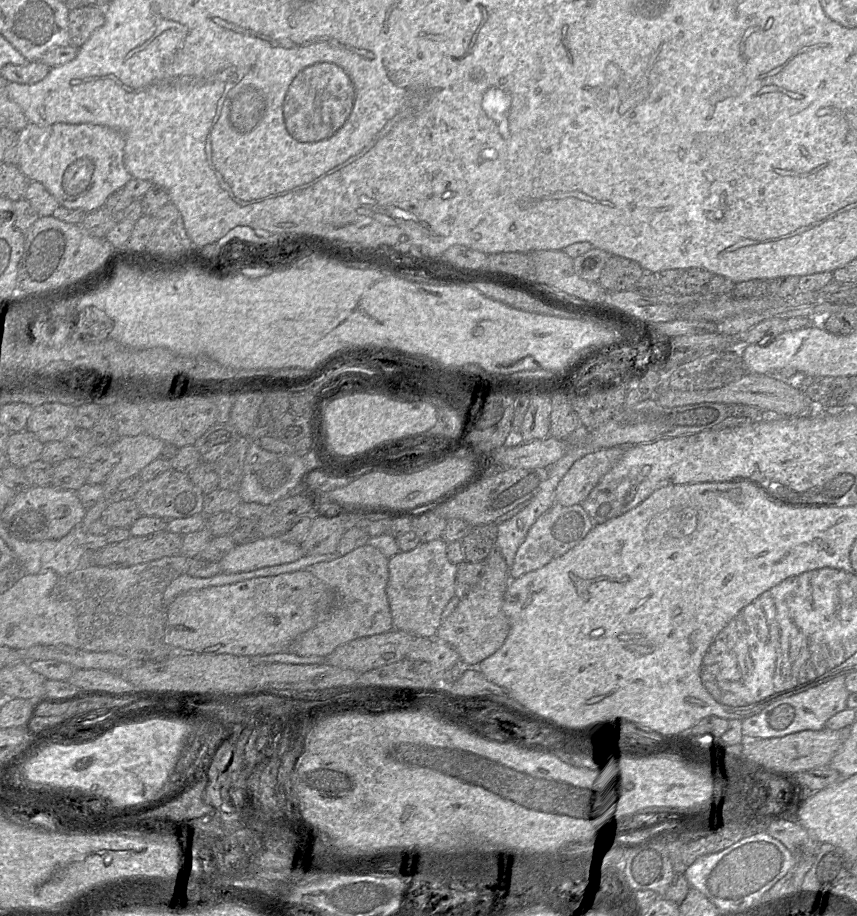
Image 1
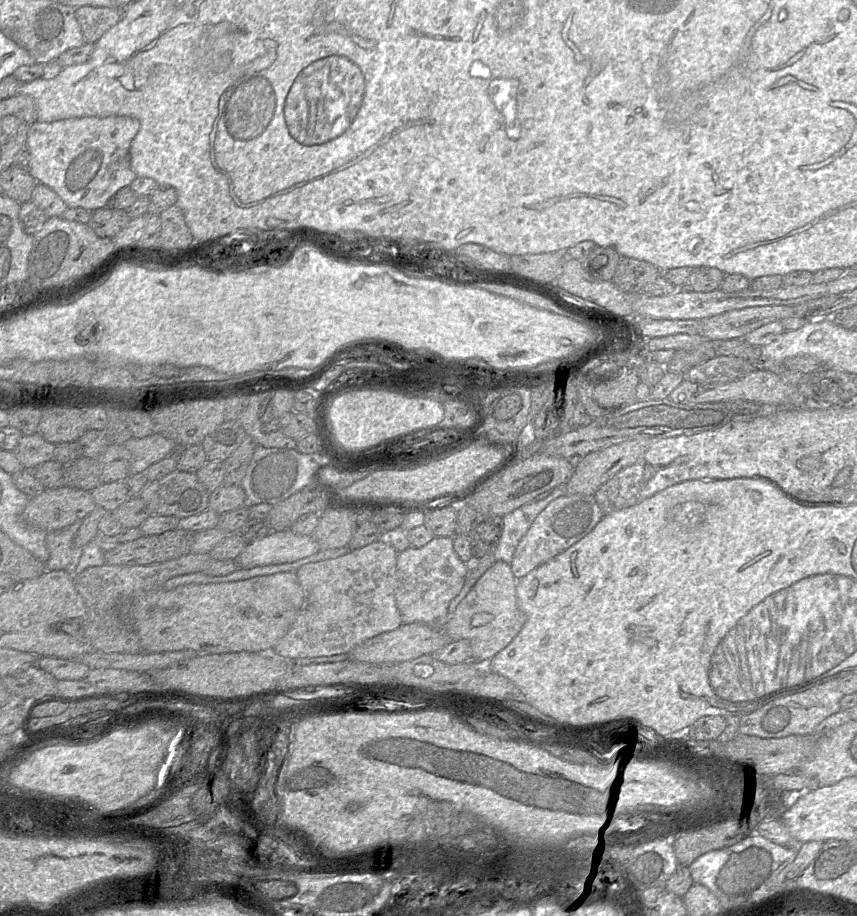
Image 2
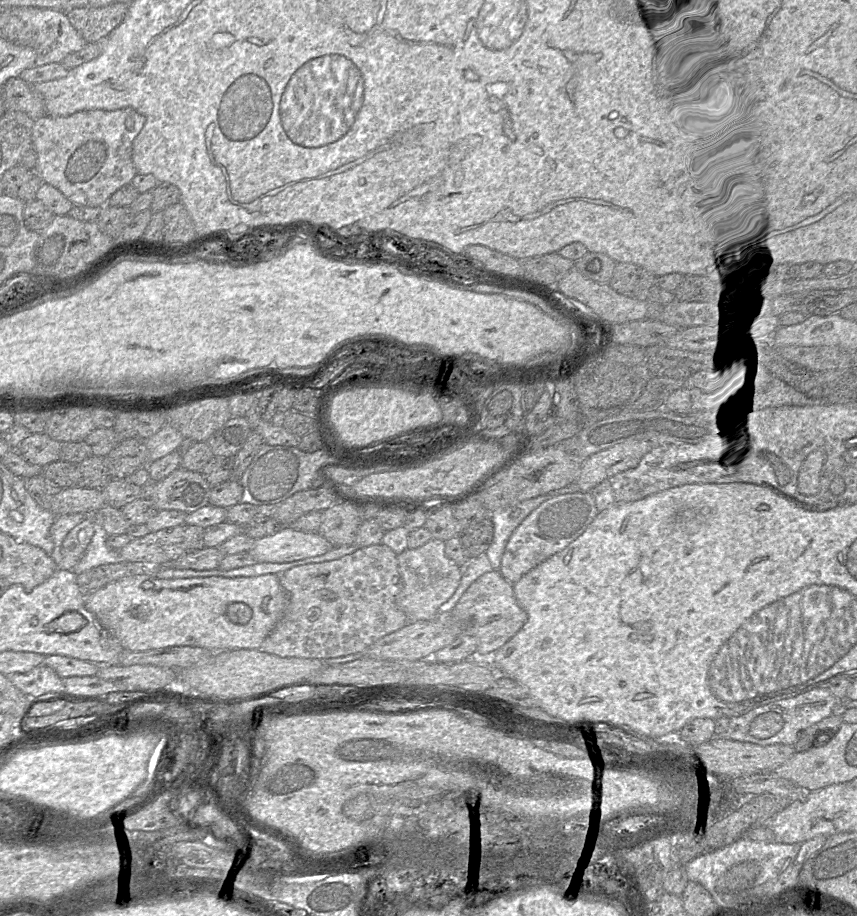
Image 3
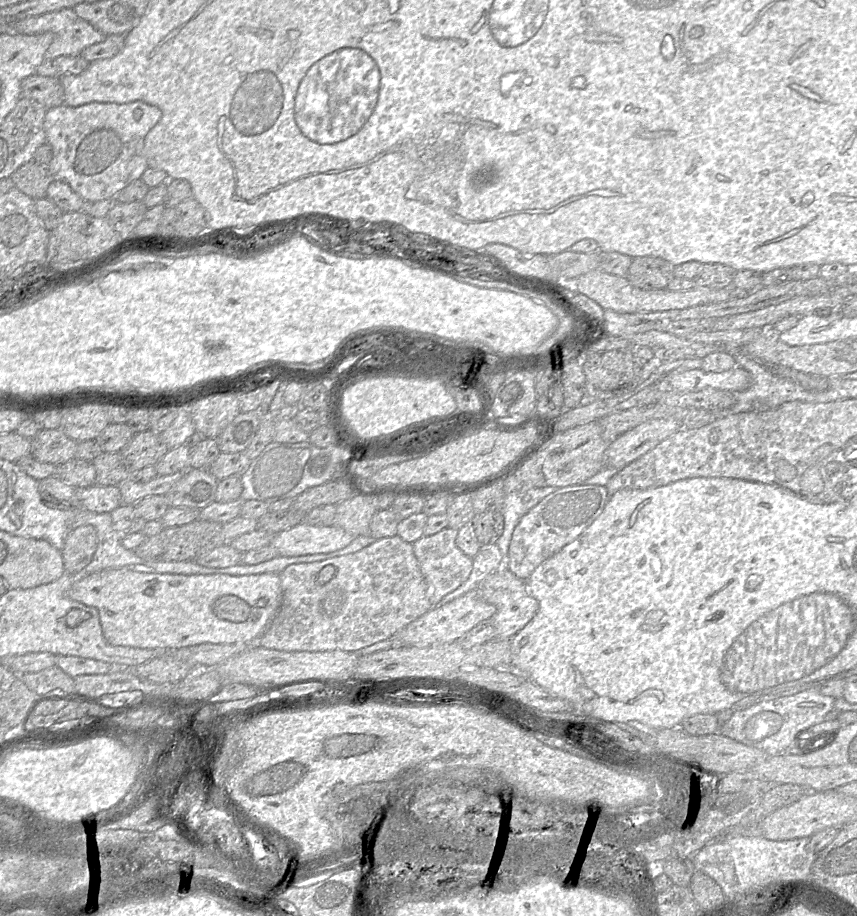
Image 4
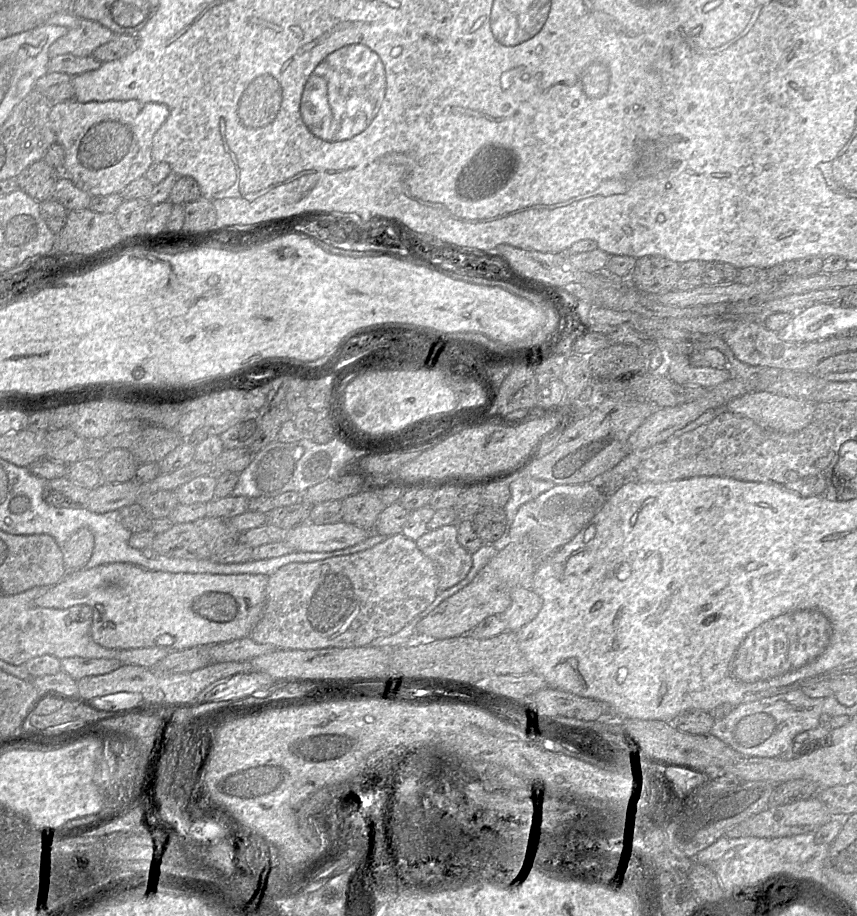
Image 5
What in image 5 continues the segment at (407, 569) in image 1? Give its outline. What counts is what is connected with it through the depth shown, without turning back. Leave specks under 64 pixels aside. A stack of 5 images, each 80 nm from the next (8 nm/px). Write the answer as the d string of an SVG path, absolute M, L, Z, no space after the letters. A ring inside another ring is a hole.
M458 522L427 531L416 544L437 567L438 593L457 585L472 568L472 554L458 542Z

